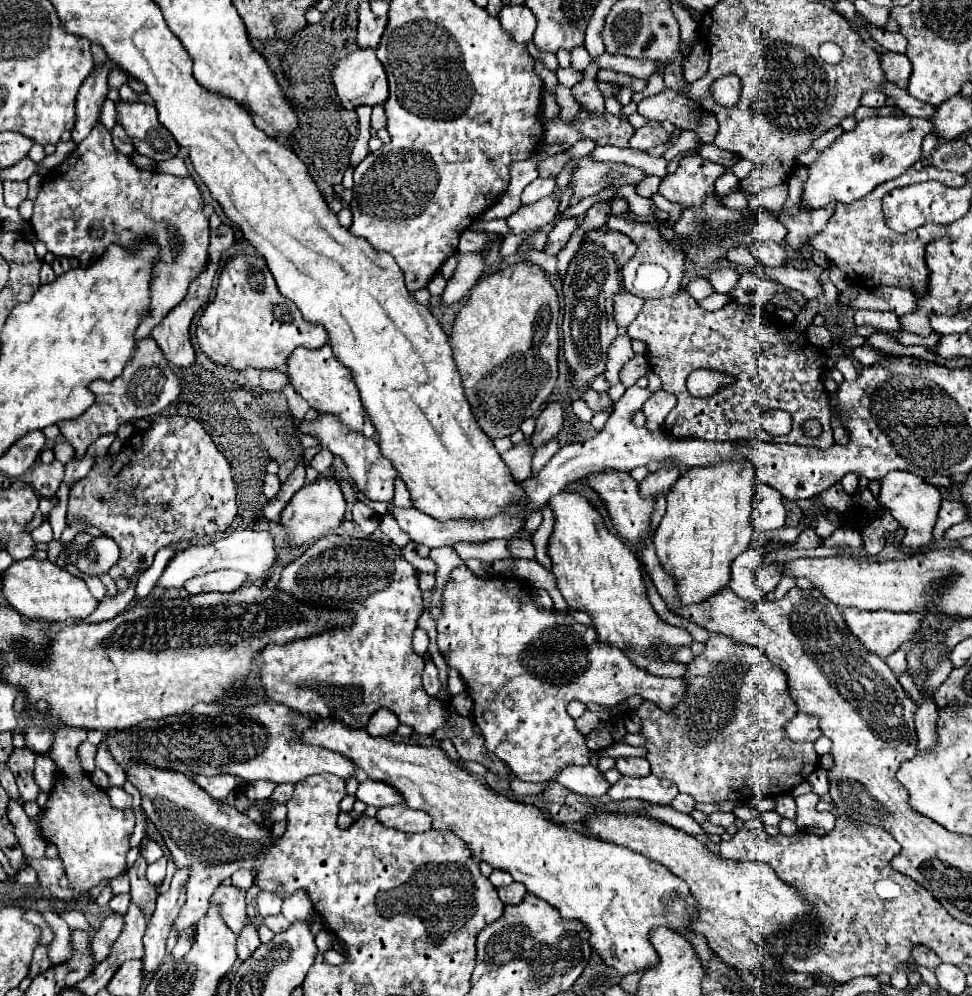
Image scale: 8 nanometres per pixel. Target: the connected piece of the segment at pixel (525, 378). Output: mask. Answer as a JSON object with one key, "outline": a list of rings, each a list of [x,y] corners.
{"outline":[[[522,261],[480,279],[456,315],[450,333],[456,369],[462,375],[472,413],[490,439],[510,437],[524,419],[536,415],[550,395],[558,377],[558,313],[558,295],[544,269],[536,263]]]}

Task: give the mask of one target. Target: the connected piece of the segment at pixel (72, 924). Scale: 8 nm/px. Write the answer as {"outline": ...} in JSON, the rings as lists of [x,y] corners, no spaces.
{"outline":[[[74,909],[74,911],[68,911],[68,913],[62,913],[62,919],[68,923],[70,929],[84,929],[88,933],[94,933],[94,929],[88,925],[86,917],[82,915],[82,911]]]}

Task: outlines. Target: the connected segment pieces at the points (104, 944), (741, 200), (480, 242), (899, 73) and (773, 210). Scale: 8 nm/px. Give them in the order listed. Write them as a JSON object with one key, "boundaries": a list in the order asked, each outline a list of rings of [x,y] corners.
{"boundaries":[[[[110,913],[108,917],[104,917],[100,929],[92,937],[92,953],[94,953],[96,963],[100,963],[100,961],[104,961],[108,957],[110,947],[116,941],[116,937],[120,935],[122,927],[124,927],[124,915]]],[[[736,191],[734,195],[722,197],[720,203],[722,203],[724,207],[728,207],[728,209],[734,209],[734,211],[742,211],[742,209],[748,207],[748,199],[746,199],[746,195],[744,195],[742,191]]],[[[464,231],[460,235],[460,245],[458,245],[458,251],[462,253],[476,253],[476,251],[484,251],[486,249],[486,241],[490,237],[486,233],[474,233],[474,231]]],[[[886,53],[880,57],[882,61],[882,69],[886,73],[886,79],[890,83],[894,83],[900,89],[906,89],[906,83],[910,81],[912,75],[912,63],[906,55],[900,53]]],[[[776,187],[776,189],[768,189],[768,191],[760,193],[760,201],[762,201],[764,209],[774,217],[780,213],[786,197],[788,197],[788,187]]]]}

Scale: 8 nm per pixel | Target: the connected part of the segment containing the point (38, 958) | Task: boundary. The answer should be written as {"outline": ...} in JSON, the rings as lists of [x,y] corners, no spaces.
{"outline":[[[38,945],[36,951],[34,951],[34,959],[30,963],[30,973],[28,977],[36,977],[40,973],[44,973],[46,969],[50,969],[50,961],[46,959],[46,947],[48,945]]]}

